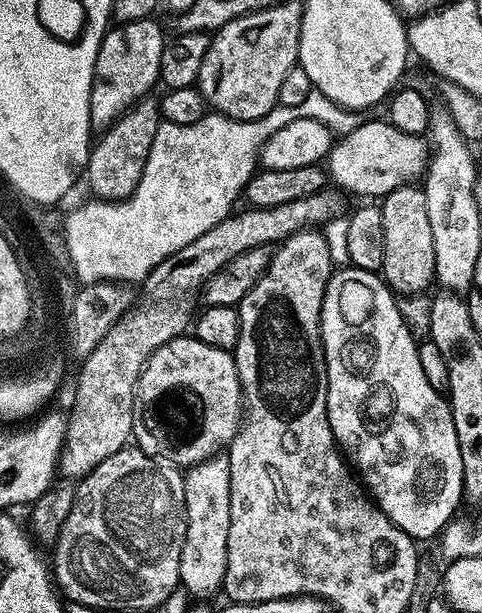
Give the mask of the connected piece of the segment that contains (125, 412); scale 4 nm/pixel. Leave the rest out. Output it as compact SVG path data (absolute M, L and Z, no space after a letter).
M326 187L321 193L311 195L311 199L299 199L299 203L287 203L283 207L275 207L274 209L254 209L252 208L249 213L238 212L236 215L231 215L223 223L216 225L211 231L207 231L207 235L203 235L203 239L195 239L195 243L191 243L187 247L183 247L183 251L179 251L174 257L168 257L162 265L159 265L153 274L150 275L148 281L144 282L143 289L145 289L145 302L143 300L136 307L130 309L125 317L122 318L117 325L110 331L105 339L98 345L98 349L90 355L89 358L83 361L84 367L81 374L77 377L77 410L74 411L73 417L68 418L69 423L69 436L65 443L65 450L61 453L61 463L59 466L59 473L62 478L68 479L74 483L80 482L82 479L89 476L103 463L107 463L107 459L111 459L111 455L119 455L119 451L123 451L134 440L133 424L137 418L137 384L141 382L141 372L145 369L145 364L148 363L153 357L155 351L159 351L159 347L163 347L167 343L177 340L179 337L186 336L188 327L191 325L191 317L189 321L189 313L185 310L185 300L188 299L192 293L200 294L204 290L205 286L225 267L228 266L233 260L239 258L247 251L251 251L253 248L263 247L277 247L280 246L282 241L286 241L287 238L293 237L296 233L312 230L314 227L324 227L330 225L336 217L345 217L347 211L345 211L345 200L347 200L344 192L338 191L333 187Z

